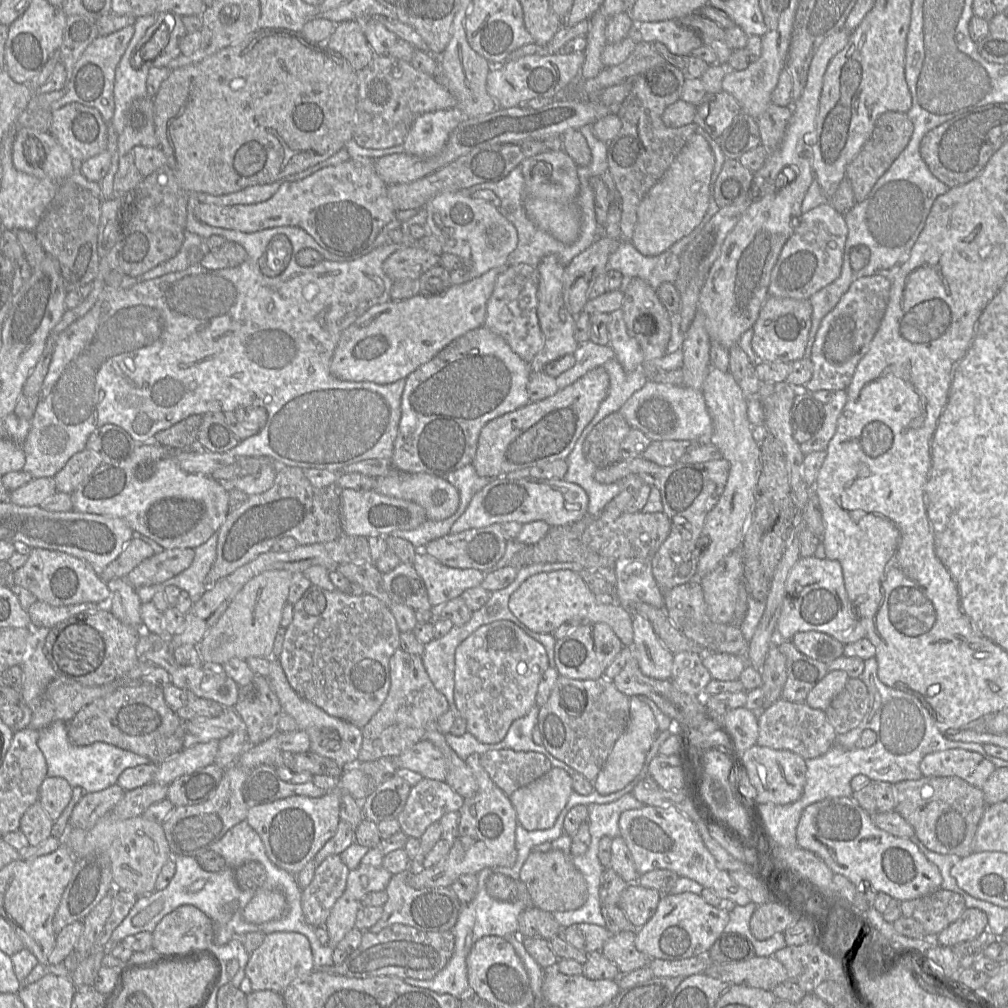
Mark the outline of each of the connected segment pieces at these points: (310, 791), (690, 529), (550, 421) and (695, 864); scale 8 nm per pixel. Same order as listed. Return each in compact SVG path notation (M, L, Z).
M260 765L249 772L243 784L243 798L249 808L294 795L321 797L327 791L313 781L294 784L283 781L273 765Z
M643 456L620 460L596 470L594 478L601 484L621 481L626 476L635 474L642 479L643 484L655 486L660 491L663 512L671 522L669 536L652 558L653 576L662 592L685 584L696 577L705 519L720 499L729 472L730 464L724 458L702 463L677 462L671 466L659 466Z
M601 366L551 397L529 402L513 412L489 421L480 432L472 462L477 474L493 479L509 472L567 459L581 433L606 398L609 384L609 375Z
M644 805L624 811L619 817L620 836L625 840L639 875L654 869L668 869L679 877L690 878L720 898L745 906L751 902L749 892L721 869L705 846L694 822L674 807Z

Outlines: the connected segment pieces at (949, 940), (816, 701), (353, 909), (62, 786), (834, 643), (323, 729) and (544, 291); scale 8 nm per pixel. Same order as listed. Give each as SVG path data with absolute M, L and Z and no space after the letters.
M966 908L957 920L931 939L934 944L953 947L979 936L987 929L987 924L988 918L985 912L978 908Z
M843 670L828 672L808 693L805 703L811 708L826 711L848 679L848 674Z
M344 891L335 902L325 923L330 946L336 947L344 936L355 927L359 908L360 902L348 891Z
M47 776L40 786L39 801L52 821L57 820L72 797L72 786L62 777Z
M798 632L790 641L804 655L825 664L843 655L844 644L823 632Z
M270 658L268 680L279 699L284 713L297 722L298 728L307 732L310 738L310 751L334 760L338 765L355 764L362 745L362 730L350 722L333 717L312 702L302 698L291 687L285 672L276 658Z
M548 255L539 263L537 270L539 273L537 315L544 337L544 344L530 363L530 370L534 373L543 371L544 367L550 362L558 360L565 355L574 354L579 346L574 335L576 316L567 310L564 302L563 275L565 267L559 264L555 256Z

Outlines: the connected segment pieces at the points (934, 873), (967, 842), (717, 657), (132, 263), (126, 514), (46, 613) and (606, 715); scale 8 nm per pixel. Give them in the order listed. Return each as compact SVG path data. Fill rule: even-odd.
M852 797L827 798L807 806L797 826L797 843L823 859L833 872L845 876L854 884L868 883L877 893L886 893L900 902L920 898L940 889L943 880L938 867L909 838L896 837L878 828L872 816Z
M921 777L893 784L894 811L914 829L915 835L929 850L940 854L970 855L979 822L987 808L984 794L958 777Z
M706 651L702 655L703 665L711 677L720 681L737 680L748 664L744 656Z
M165 165L144 177L139 184L120 198L120 238L110 251L100 258L98 273L92 281L92 290L87 298L76 308L66 309L62 319L52 329L42 355L23 386L22 394L39 396L48 373L58 335L94 306L106 286L106 278L112 270L120 269L127 276L139 277L179 252L184 242L189 196L190 193L179 184L172 170Z
M146 442L142 444L138 444L136 448L134 449L133 453L126 459L120 460L117 462L112 462L112 463L106 463L106 464L101 464L94 472L92 472L89 476L87 476L81 483L80 485L71 493L72 496L72 503L73 503L73 509L71 510L76 510L79 512L84 512L84 513L93 513L93 514L99 514L99 515L105 515L105 516L111 516L111 517L117 517L122 520L124 520L131 528L133 531L138 531L141 534L148 536L149 538L153 539L157 544L162 546L164 549L175 549L175 548L192 548L195 549L196 547L200 546L201 544L205 543L215 532L217 532L220 527L222 526L223 522L225 521L228 513L229 513L229 491L224 488L224 486L221 484L221 482L217 481L210 475L205 475L205 474L193 474L193 473L188 473L184 471L183 469L180 468L180 466L177 463L177 460L175 459L175 452L180 452L180 451L191 451L191 450L174 450L172 448L168 448L166 446L160 445L155 442Z
M36 600L27 610L30 617L30 626L43 632L54 627L68 618L85 612L96 612L101 606L92 602L84 602L75 605L53 606Z
M559 675L549 699L539 708L538 726L546 750L593 784L615 742L625 731L629 717L629 697L620 692L612 680L604 676L594 680L578 680Z

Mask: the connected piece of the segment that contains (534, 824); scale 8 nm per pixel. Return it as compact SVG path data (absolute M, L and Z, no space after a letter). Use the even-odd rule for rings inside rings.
M552 767L509 798L520 825L528 831L546 830L553 827L572 791L571 776L561 768Z

